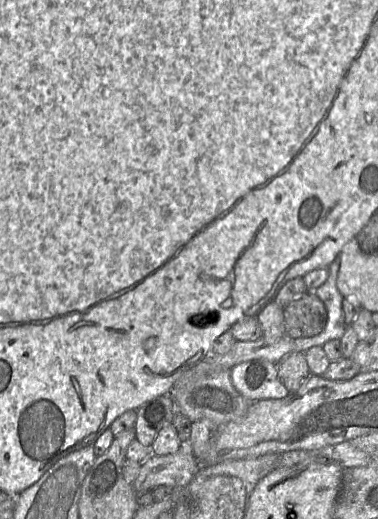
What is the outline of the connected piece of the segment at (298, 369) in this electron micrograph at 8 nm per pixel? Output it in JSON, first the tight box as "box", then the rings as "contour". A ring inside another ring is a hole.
{"box":[277,352,312,393],"contour":[[[292,352],[277,364],[278,378],[290,393],[303,387],[312,375],[304,352]]]}

